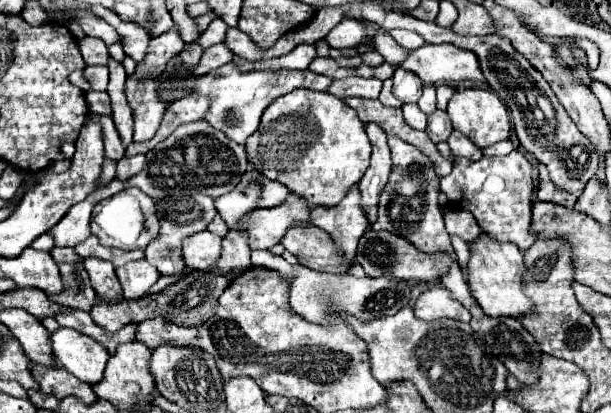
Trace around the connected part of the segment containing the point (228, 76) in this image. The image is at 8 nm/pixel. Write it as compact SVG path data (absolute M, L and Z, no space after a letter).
M235 62L221 66L205 76L197 78L197 84L191 88L191 94L207 94L211 96L211 108L205 116L213 128L225 132L237 144L245 144L245 140L259 128L259 120L263 110L279 96L295 90L295 88L311 88L311 90L327 90L331 86L329 76L321 76L311 70L249 70L241 72Z

